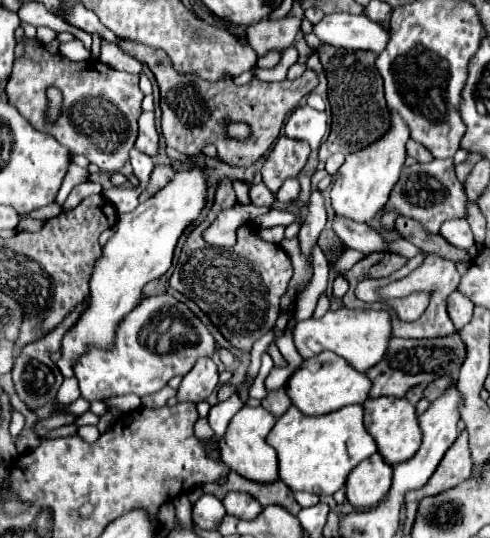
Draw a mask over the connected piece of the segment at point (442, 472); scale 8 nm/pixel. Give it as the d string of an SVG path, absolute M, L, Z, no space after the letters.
M462 431L458 435L458 439L454 441L454 445L446 451L444 459L440 461L438 469L434 471L434 477L430 477L430 481L422 489L406 493L406 501L420 501L422 497L442 493L446 489L462 483L464 479L468 479L470 473L472 473L470 445L468 445L466 431Z

